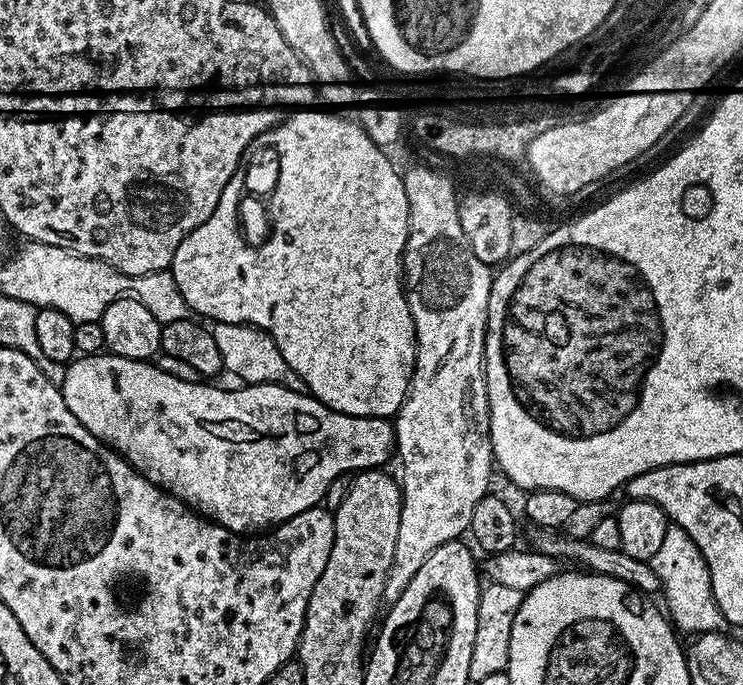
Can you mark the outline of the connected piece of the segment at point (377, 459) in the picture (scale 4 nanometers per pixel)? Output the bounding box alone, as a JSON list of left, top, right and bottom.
[62,354,396,534]

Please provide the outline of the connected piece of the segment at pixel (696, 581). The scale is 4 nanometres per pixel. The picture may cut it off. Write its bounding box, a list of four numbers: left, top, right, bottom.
[650,526,726,634]

